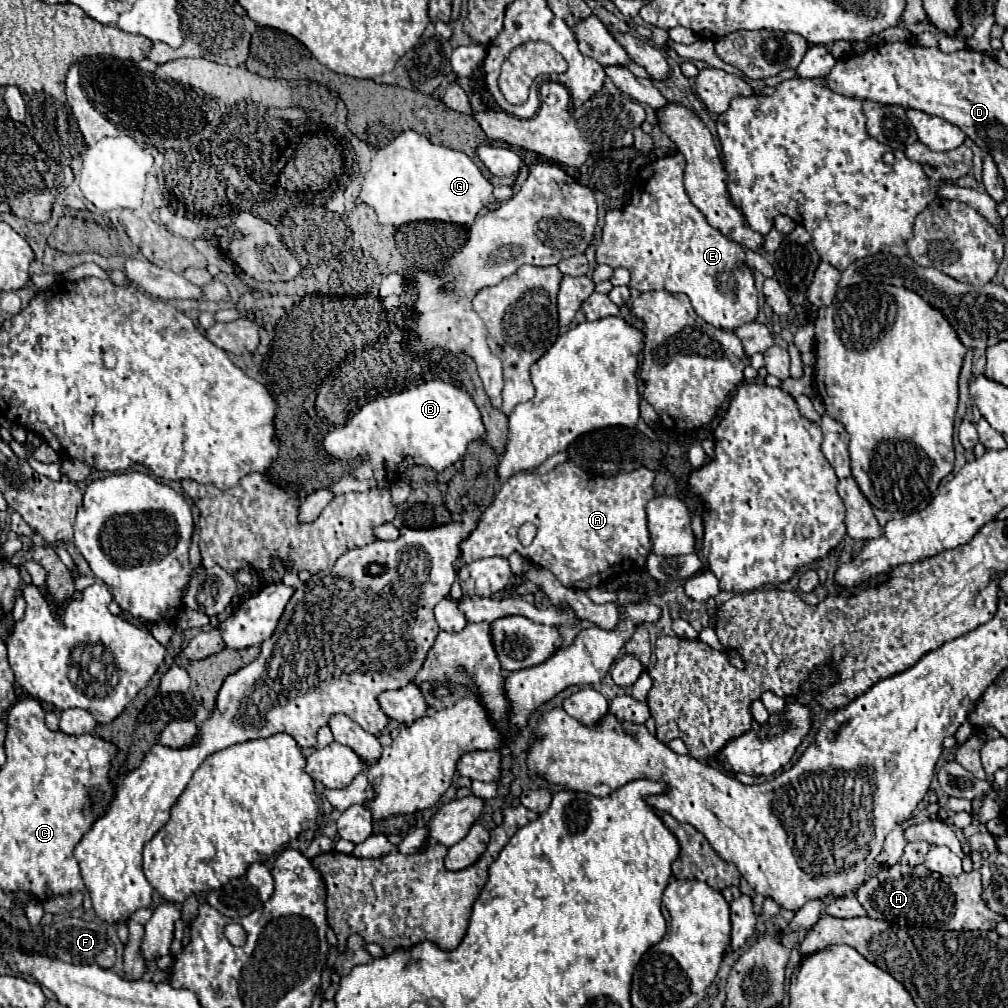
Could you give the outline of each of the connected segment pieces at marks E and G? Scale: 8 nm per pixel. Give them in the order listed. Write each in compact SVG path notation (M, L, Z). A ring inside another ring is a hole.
M676 152L638 170L632 188L632 200L624 208L606 212L602 240L596 244L596 260L598 264L608 264L612 268L626 268L632 276L628 286L634 290L682 292L690 298L696 314L708 324L724 330L736 330L738 326L752 322L758 314L758 290L754 286L754 274L746 266L744 248L714 230L686 196L682 184L684 168L686 160L680 152Z
M412 130L398 134L388 146L374 154L358 198L378 208L380 224L392 226L418 220L442 220L470 226L482 208L496 202L492 184L466 154L436 146Z

